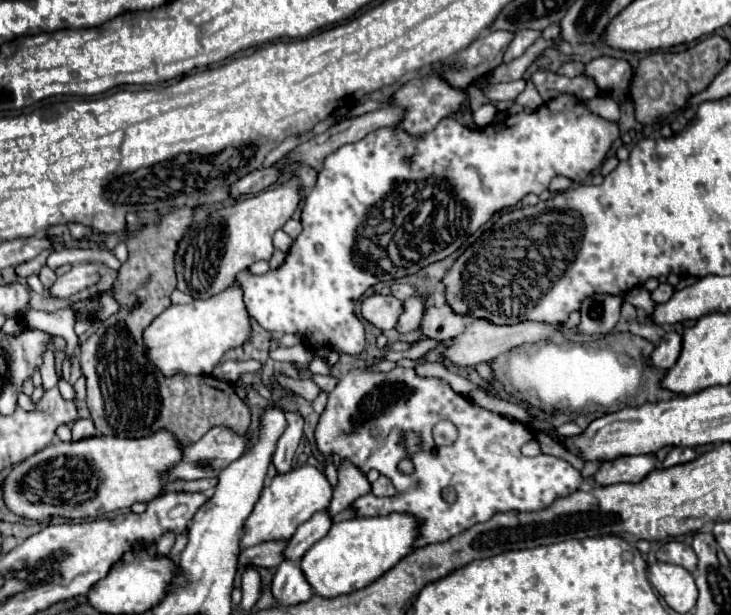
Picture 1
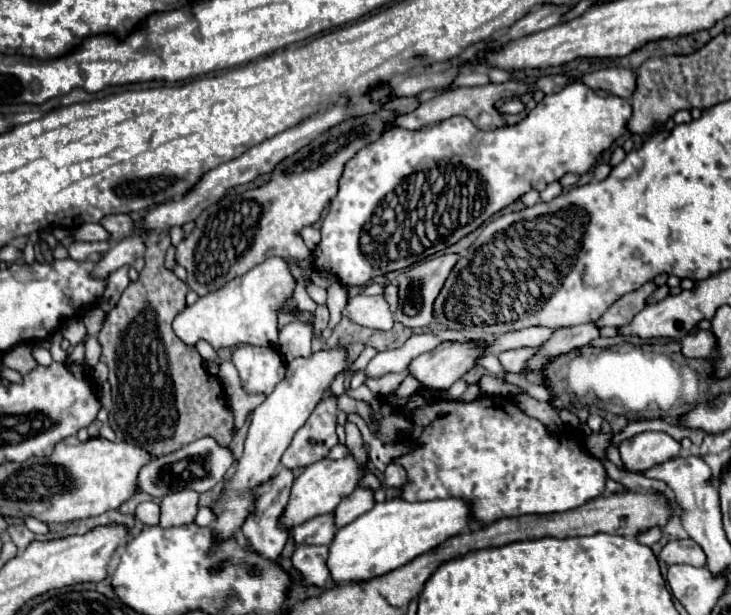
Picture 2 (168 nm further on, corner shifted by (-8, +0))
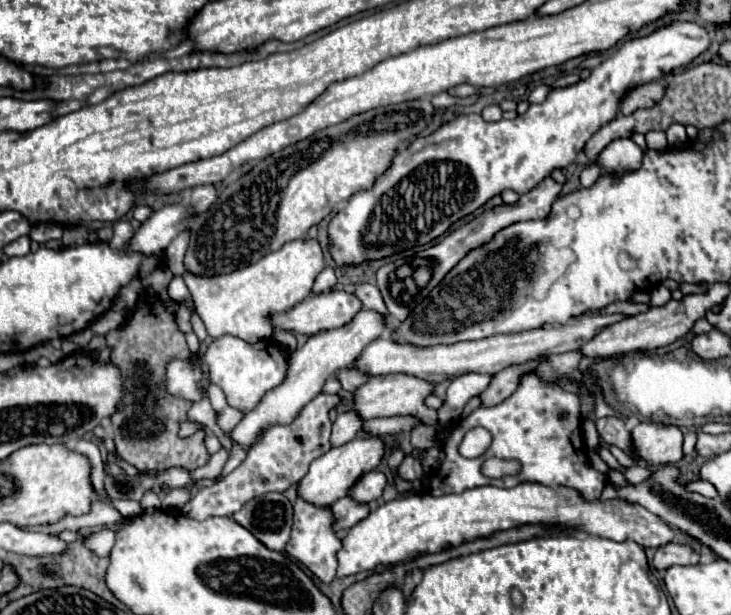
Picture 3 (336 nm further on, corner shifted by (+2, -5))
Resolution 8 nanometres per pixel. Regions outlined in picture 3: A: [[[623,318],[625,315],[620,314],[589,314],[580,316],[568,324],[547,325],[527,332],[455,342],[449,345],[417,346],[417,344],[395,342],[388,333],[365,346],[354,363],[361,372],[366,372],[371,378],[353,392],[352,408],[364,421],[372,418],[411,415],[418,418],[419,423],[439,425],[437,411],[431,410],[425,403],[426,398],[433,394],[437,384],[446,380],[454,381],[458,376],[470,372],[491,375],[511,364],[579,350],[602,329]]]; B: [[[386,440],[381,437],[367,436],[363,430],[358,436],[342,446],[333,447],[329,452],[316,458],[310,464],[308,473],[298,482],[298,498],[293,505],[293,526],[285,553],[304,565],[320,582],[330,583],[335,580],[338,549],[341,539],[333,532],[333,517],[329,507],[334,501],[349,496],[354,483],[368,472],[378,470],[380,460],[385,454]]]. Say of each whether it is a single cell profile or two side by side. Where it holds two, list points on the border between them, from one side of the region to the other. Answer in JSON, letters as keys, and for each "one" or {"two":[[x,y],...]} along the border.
{"A":{"two":[[371,376],[381,373],[403,372],[416,375],[419,378],[436,384]]},"B":{"two":[[298,497],[312,503],[316,507],[328,507]]}}

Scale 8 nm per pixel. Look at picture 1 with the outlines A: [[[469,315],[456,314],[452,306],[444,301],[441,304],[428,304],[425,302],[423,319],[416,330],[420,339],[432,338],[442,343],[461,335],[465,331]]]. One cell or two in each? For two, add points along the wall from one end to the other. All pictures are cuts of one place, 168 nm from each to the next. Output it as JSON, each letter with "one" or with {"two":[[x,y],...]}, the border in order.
{"A":"one"}

